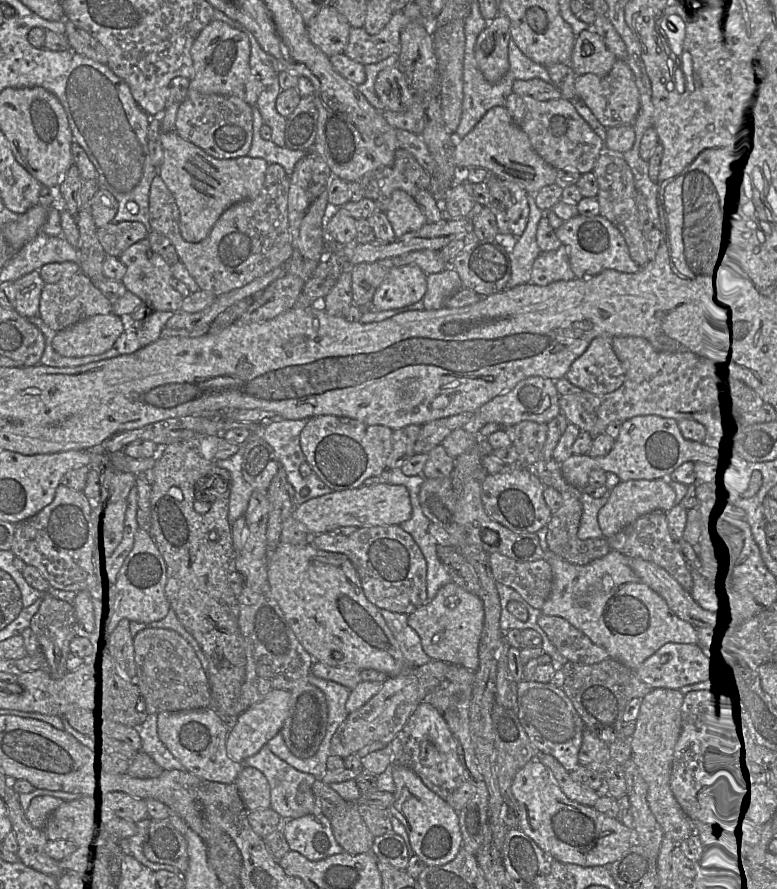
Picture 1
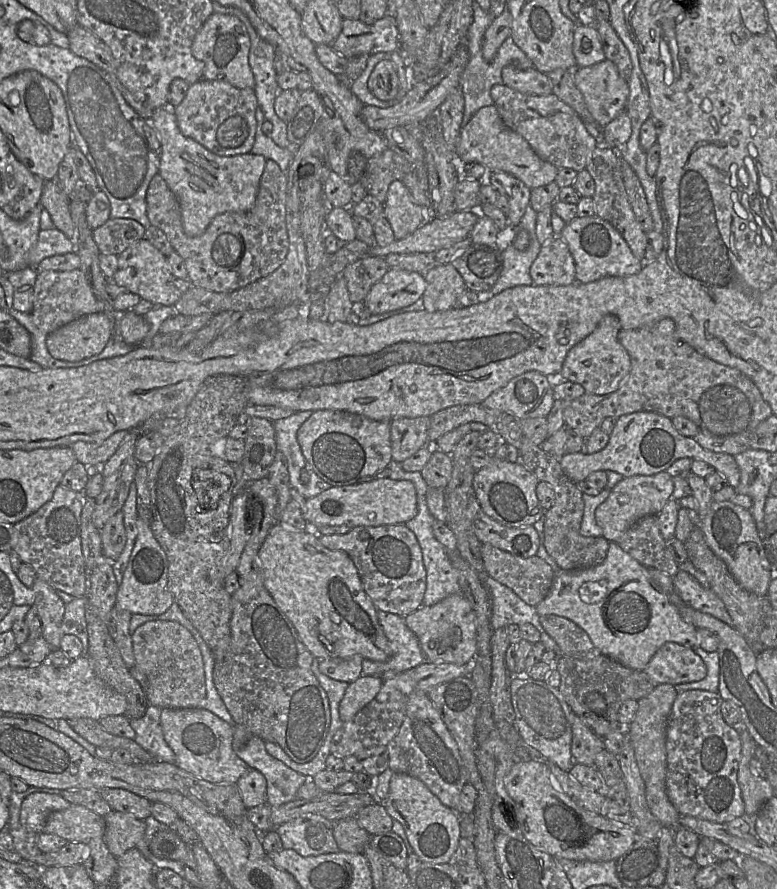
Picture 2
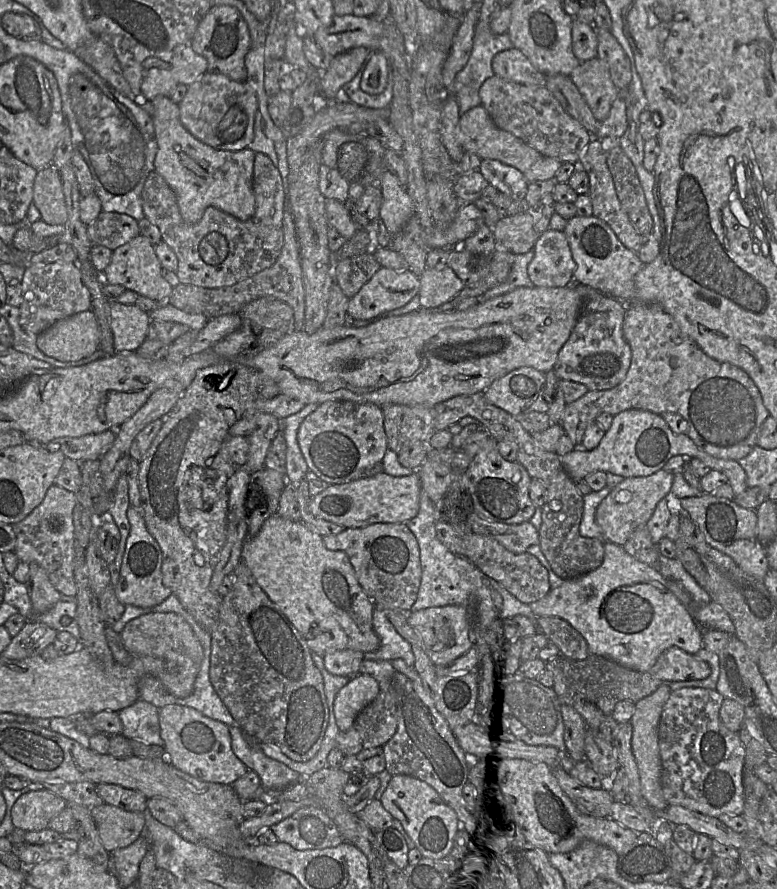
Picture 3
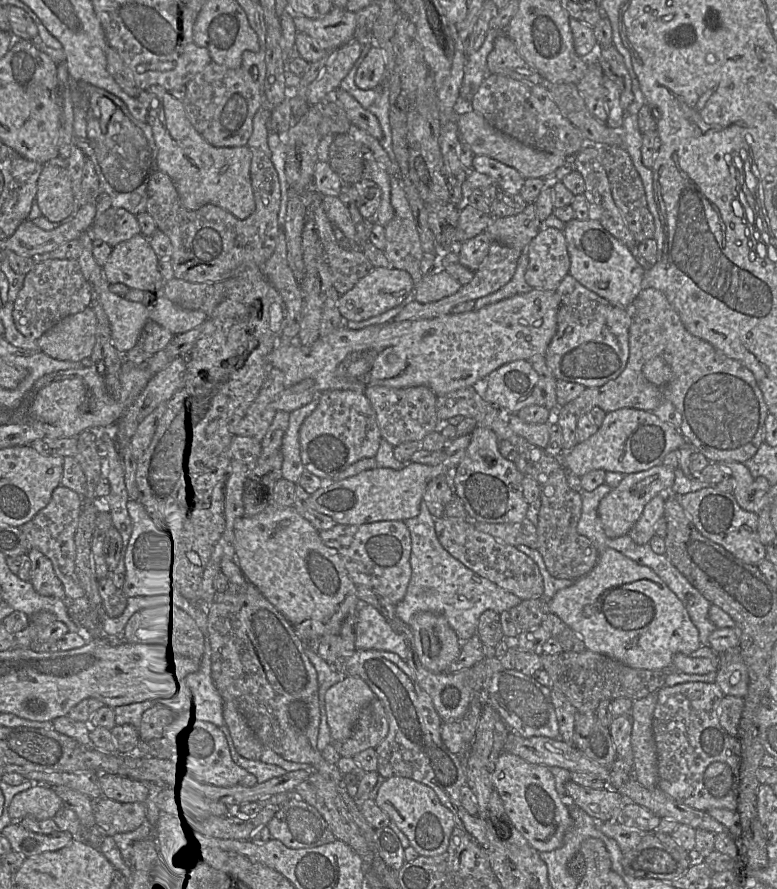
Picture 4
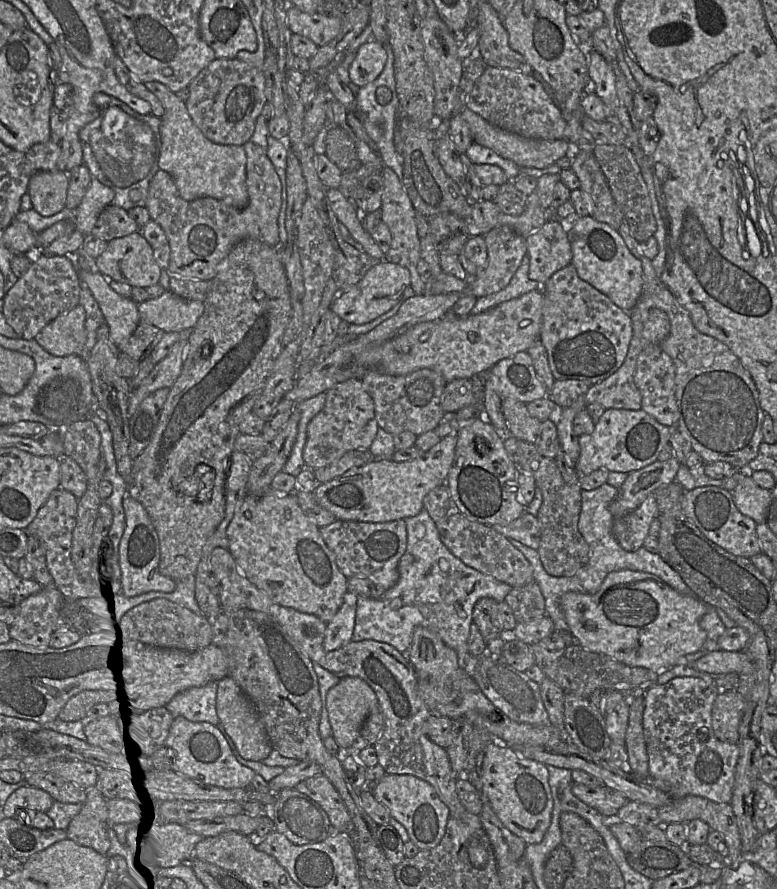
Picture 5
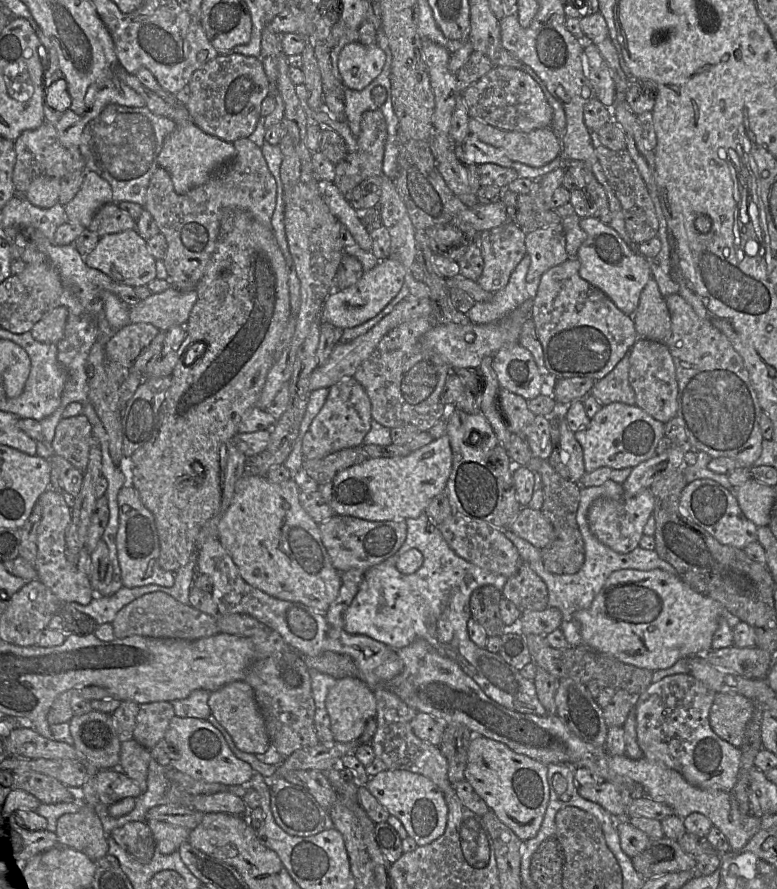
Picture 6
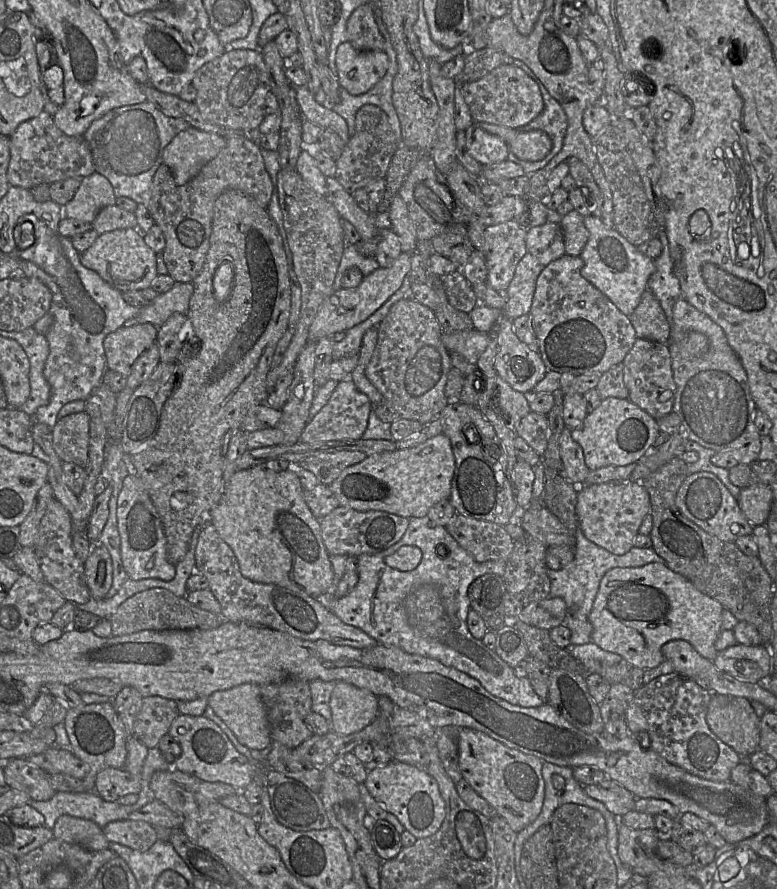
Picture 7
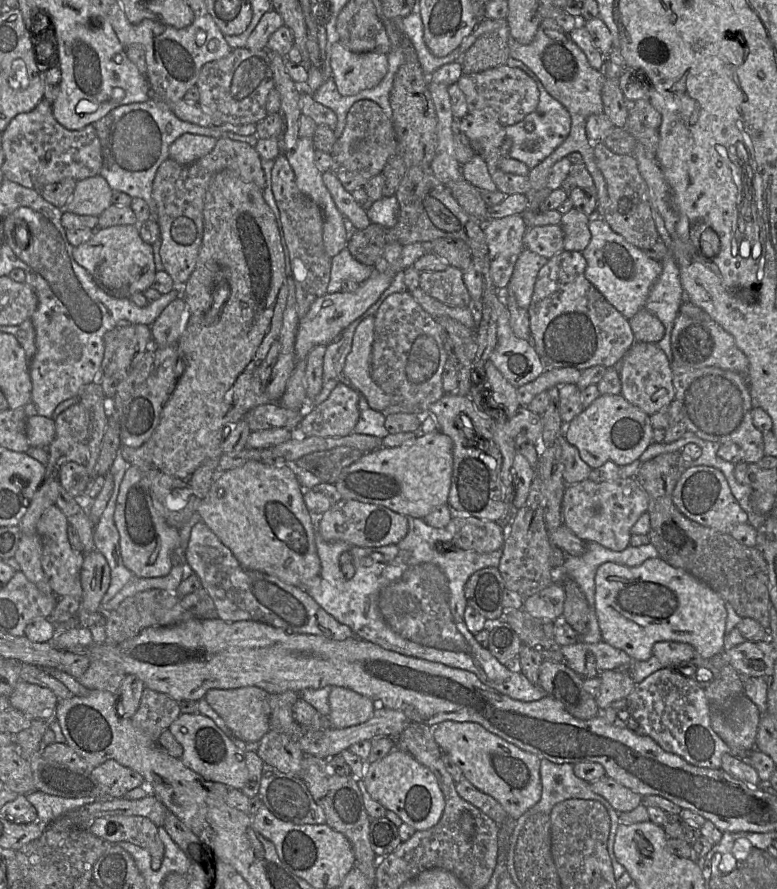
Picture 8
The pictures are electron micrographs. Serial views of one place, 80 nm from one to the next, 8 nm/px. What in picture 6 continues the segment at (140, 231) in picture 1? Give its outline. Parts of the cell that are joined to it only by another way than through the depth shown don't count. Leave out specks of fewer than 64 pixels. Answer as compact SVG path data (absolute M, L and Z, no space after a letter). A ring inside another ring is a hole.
M116 203L102 206L94 215L88 230L99 237L136 228L136 221Z

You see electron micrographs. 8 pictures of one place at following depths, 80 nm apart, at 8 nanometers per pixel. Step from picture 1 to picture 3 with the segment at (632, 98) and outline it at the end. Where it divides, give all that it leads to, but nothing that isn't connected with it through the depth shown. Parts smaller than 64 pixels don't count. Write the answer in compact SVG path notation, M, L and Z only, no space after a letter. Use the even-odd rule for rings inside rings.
M598 58L581 62L570 75L594 117L604 121L614 100L621 95L610 77L607 65Z

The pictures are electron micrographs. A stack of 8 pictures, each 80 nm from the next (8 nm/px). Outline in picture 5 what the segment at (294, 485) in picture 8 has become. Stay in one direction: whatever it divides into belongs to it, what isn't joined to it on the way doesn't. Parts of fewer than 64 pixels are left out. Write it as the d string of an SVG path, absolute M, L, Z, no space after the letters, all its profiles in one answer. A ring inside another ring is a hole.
M271 489L267 494L259 498L247 495L241 505L235 510L235 514L227 527L226 534L228 538L228 550L233 556L240 572L248 579L248 581L256 588L263 591L276 604L292 608L302 613L314 615L325 624L328 624L342 605L343 596L348 591L348 578L338 569L335 562L335 555L326 546L319 529L320 528L302 511L297 501L296 492L285 496L278 496L275 491Z

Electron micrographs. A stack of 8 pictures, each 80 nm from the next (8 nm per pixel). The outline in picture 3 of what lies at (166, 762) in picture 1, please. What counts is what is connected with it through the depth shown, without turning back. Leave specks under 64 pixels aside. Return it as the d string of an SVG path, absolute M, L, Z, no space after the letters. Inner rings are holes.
M138 699L131 706L118 711L123 726L121 734L145 744L164 747L160 735L159 713L160 709L156 706Z

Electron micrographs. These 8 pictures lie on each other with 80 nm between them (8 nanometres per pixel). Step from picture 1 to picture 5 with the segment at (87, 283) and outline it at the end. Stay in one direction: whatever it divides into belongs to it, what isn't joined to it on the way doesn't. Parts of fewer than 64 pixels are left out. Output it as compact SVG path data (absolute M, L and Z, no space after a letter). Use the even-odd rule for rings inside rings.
M33 254L28 270L5 293L3 314L18 337L34 339L49 322L79 305L80 291L80 275L70 256Z

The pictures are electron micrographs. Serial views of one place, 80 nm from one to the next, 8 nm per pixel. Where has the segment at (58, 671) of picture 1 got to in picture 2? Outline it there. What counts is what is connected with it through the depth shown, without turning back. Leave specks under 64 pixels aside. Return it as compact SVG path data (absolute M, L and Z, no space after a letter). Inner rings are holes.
M39 577L31 589L34 592L34 601L24 619L30 637L42 636L51 650L60 649L60 641L64 635L62 623L65 604L56 590Z

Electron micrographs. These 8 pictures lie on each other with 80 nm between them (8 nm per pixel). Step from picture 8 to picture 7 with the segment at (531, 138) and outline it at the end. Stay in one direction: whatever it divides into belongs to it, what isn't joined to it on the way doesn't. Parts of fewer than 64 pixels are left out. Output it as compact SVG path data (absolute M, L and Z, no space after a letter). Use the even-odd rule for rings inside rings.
M535 80L535 82L538 84L543 98L543 111L528 124L514 129L524 131L542 130L550 136L553 145L544 159L535 162L521 160L509 151L508 159L519 164L523 168L525 175L531 175L543 168L560 152L568 126L566 113L560 103L549 94L543 84L538 80Z

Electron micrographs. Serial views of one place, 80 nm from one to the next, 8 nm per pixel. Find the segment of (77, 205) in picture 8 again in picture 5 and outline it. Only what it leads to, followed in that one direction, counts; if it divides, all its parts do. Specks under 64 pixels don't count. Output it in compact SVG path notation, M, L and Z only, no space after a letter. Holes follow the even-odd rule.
M92 178L83 199L77 208L73 210L76 230L85 236L91 234L100 213L112 204L113 199L113 190L96 178Z

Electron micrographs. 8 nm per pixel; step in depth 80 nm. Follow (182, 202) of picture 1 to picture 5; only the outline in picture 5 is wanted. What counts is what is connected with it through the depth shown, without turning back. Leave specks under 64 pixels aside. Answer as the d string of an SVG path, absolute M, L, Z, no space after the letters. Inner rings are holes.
M157 81L145 86L161 102L164 114L160 117L160 153L158 167L173 178L180 197L186 201L211 197L237 209L249 203L246 186L246 152L242 146L216 144L207 139L190 117L186 103L165 85Z

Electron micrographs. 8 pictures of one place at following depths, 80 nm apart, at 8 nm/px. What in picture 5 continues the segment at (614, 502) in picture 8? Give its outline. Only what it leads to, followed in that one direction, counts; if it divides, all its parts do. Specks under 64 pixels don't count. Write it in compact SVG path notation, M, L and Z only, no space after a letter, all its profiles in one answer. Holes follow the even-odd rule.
M652 493L633 511L622 517L614 518L612 532L619 545L629 552L641 548L657 514L657 501Z

